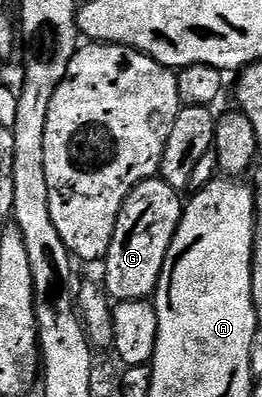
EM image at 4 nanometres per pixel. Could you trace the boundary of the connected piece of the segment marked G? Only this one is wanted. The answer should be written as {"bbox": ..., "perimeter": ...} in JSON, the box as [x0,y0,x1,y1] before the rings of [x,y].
{"bbox":[102,177,185,300],"perimeter":[[[159,177],[142,181],[128,194],[118,213],[114,237],[102,263],[102,283],[113,300],[151,300],[155,296],[158,277],[166,261],[166,253],[174,241],[174,233],[184,216],[185,206],[181,192],[170,189],[170,185],[166,185],[166,181]]]}

